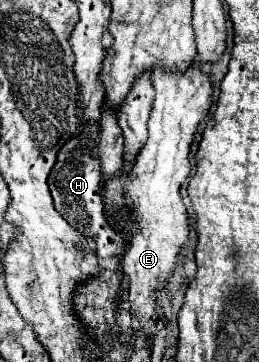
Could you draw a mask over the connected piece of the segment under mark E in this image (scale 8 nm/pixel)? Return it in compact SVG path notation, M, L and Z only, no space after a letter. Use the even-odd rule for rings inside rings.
M197 62L191 64L187 72L179 72L179 76L175 76L175 72L159 72L159 68L155 68L153 86L157 96L149 118L149 138L137 156L131 182L127 184L127 206L137 214L139 226L129 240L131 244L125 252L127 256L123 256L127 290L121 288L119 292L119 296L125 292L129 298L129 312L135 320L133 328L143 330L147 336L157 332L157 324L161 320L159 294L163 294L165 286L171 282L179 254L189 242L191 224L179 190L191 172L187 154L199 122L209 112L213 94L209 74Z

